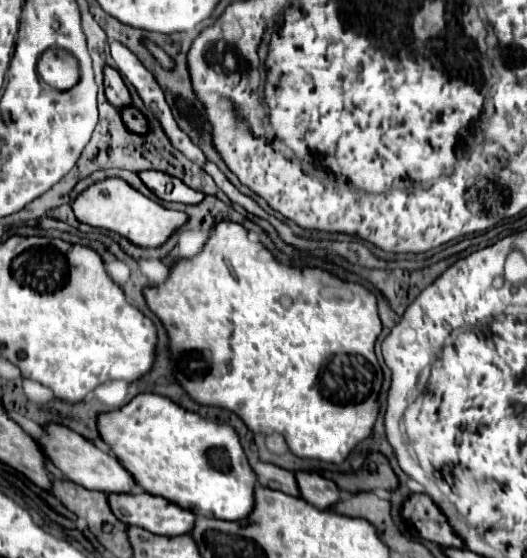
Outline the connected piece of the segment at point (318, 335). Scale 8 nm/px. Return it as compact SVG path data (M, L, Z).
M226 220L226 222L218 222L218 226L214 226L210 238L206 240L206 246L202 246L202 250L194 258L180 258L178 262L174 262L170 266L168 278L162 284L144 288L144 298L146 298L148 308L160 318L162 326L166 328L168 350L170 350L172 362L174 362L172 364L174 378L194 402L198 402L202 406L226 408L226 410L238 414L252 432L260 432L266 436L274 434L274 432L282 434L288 448L292 450L292 454L296 454L300 458L316 458L316 460L334 462L334 464L344 462L344 458L350 454L350 450L372 432L374 420L378 416L376 398L378 398L378 392L382 386L382 370L374 356L374 342L376 342L378 334L382 332L382 324L380 324L378 310L376 310L376 298L364 286L352 284L352 282L342 282L320 268L282 266L274 260L274 256L260 242L252 242L240 224Z

